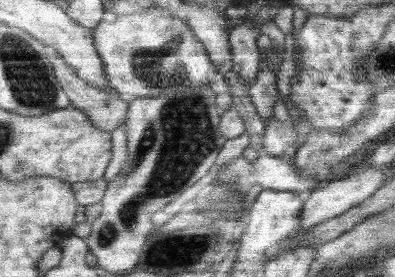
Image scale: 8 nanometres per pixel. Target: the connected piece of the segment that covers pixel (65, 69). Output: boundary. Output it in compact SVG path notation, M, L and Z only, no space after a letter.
M59 52L56 55L57 59L53 65L71 105L85 110L97 128L112 132L124 125L129 105L128 98L114 90L102 91L94 87L87 80L77 76L75 69L66 65Z

